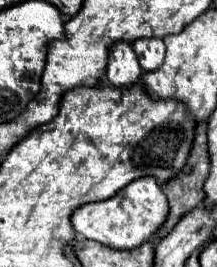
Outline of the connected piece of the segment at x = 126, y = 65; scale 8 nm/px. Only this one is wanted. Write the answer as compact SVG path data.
M117 41L117 45L109 47L109 65L107 79L117 87L131 87L139 81L141 65L137 61L135 51L127 41Z

